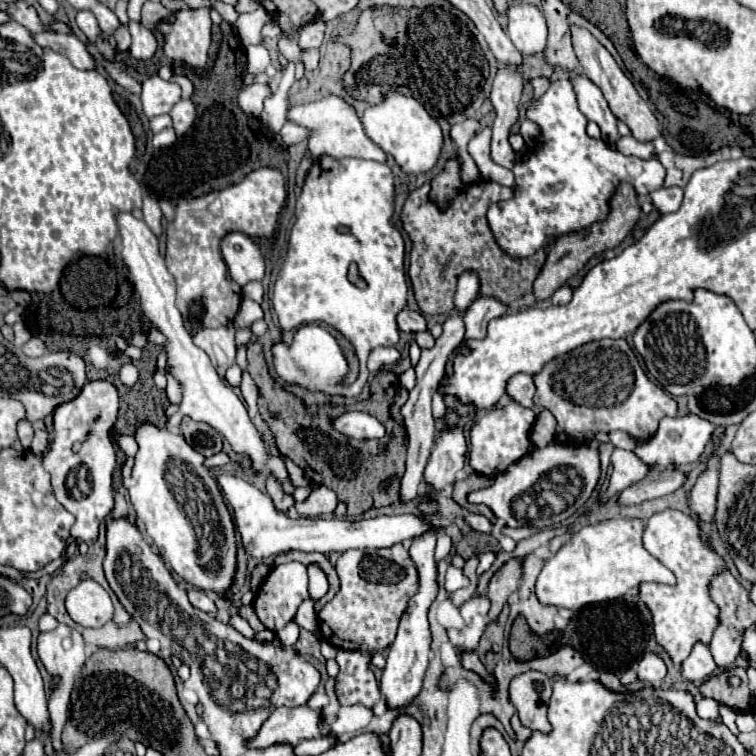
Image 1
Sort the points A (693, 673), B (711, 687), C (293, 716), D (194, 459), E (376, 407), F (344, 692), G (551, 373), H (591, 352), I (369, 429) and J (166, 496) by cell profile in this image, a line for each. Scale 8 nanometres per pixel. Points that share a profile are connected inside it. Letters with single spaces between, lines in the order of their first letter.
A
B
C
D J
E
F
G H
I

